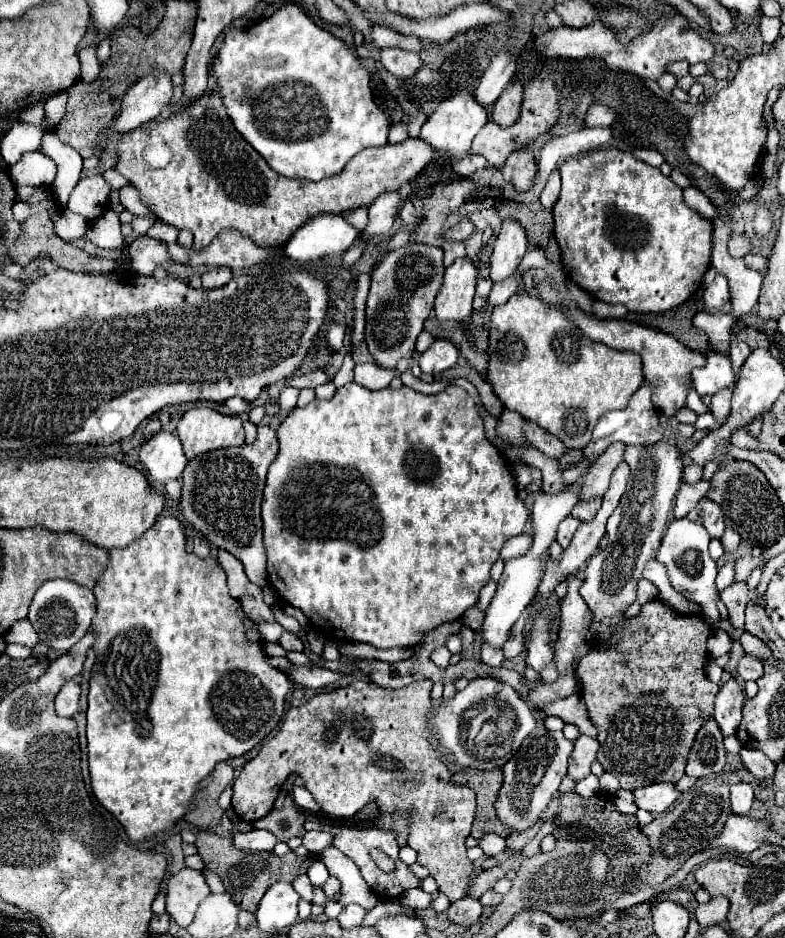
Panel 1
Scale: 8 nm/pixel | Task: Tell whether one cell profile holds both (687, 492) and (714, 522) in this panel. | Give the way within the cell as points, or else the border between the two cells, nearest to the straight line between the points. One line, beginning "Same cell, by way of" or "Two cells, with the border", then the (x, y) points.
Two cells, with the border (687, 517), (688, 513), (692, 511), (692, 509), (694, 509), (694, 507), (696, 507), (696, 505), (698, 505), (698, 503), (702, 499), (707, 498)

